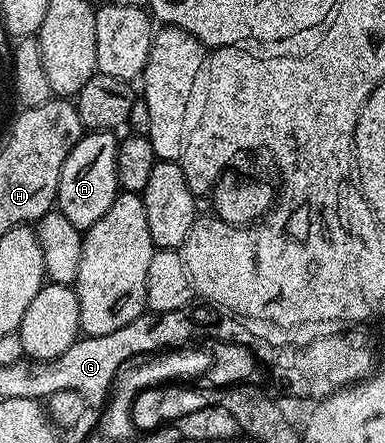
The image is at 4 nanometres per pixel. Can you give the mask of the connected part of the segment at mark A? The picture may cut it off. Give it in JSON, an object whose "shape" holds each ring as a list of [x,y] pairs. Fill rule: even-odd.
{"shape":[[[93,130],[84,133],[83,138],[77,140],[73,152],[69,152],[69,156],[61,168],[57,209],[81,232],[86,232],[93,224],[97,224],[97,220],[101,220],[101,216],[105,216],[105,212],[109,212],[113,200],[121,193],[121,187],[119,185],[120,139],[115,137],[116,135],[109,130]]]}

